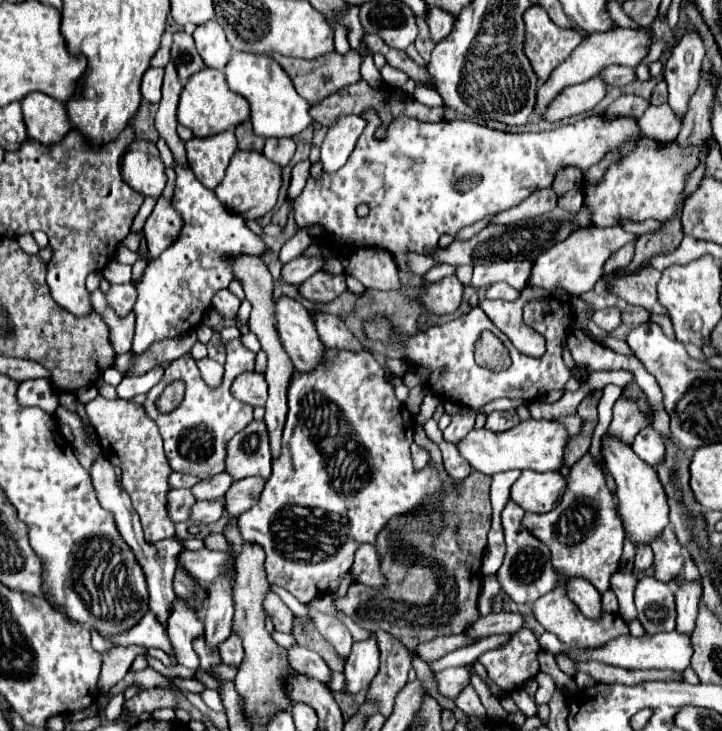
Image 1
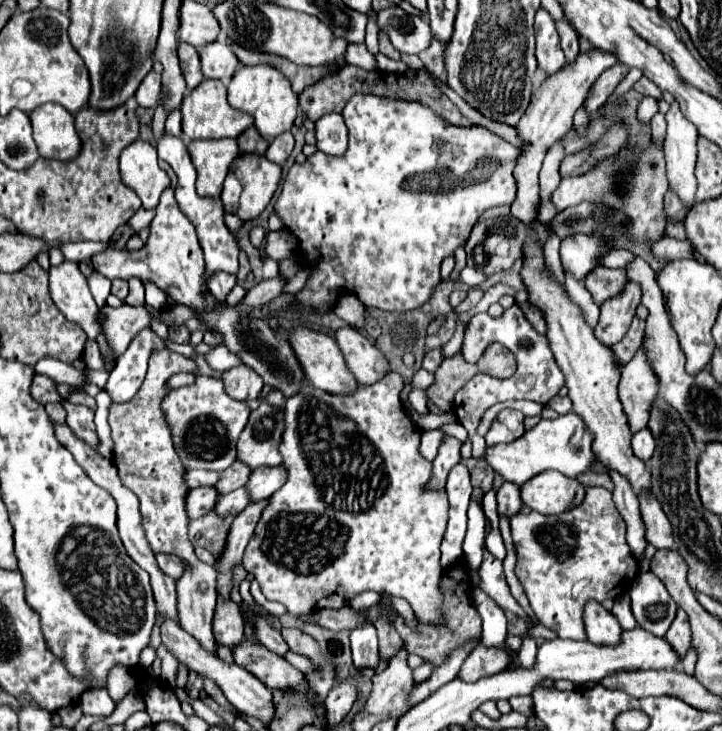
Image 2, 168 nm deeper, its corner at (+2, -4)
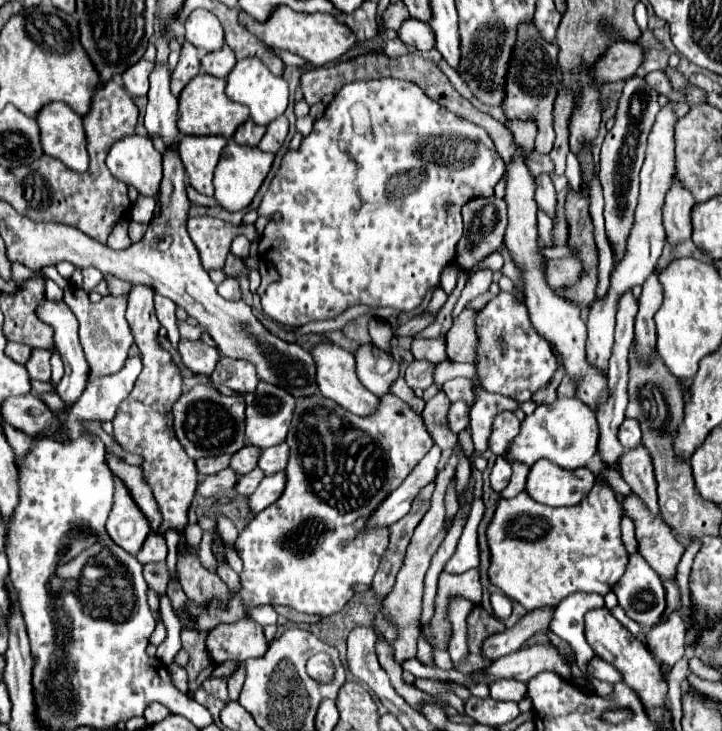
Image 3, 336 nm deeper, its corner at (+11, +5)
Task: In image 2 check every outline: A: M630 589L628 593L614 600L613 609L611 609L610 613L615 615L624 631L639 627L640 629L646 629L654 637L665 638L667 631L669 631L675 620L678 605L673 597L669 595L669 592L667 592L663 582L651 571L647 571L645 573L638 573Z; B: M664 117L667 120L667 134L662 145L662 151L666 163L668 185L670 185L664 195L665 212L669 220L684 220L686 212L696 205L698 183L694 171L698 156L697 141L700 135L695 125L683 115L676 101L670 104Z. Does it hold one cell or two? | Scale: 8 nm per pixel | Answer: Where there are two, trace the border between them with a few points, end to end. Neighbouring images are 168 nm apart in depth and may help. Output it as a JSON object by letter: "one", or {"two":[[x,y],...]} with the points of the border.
{"A":{"two":[[628,593],[630,611],[637,626]]},"B":{"two":[[671,187],[679,199],[687,210]]}}

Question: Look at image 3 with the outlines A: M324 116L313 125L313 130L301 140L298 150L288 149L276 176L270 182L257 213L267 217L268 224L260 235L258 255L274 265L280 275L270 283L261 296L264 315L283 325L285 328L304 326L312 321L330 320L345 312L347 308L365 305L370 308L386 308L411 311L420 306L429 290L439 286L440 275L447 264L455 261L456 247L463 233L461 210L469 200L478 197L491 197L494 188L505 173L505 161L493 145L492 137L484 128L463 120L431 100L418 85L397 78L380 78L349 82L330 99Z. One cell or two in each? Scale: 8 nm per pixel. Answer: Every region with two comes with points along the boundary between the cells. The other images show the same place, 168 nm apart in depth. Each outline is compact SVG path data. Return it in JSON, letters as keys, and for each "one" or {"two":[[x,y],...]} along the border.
{"A":"one"}

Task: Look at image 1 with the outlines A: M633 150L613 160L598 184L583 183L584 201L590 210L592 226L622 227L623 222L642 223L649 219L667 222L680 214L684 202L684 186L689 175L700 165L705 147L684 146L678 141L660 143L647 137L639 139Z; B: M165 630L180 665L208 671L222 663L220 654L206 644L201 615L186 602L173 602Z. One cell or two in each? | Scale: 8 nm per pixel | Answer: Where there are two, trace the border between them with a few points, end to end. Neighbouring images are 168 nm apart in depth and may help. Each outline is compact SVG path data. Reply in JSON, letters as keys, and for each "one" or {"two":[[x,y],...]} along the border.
{"A":"one","B":{"two":[[203,636],[198,637],[192,643],[194,651],[198,656],[200,667]]}}

